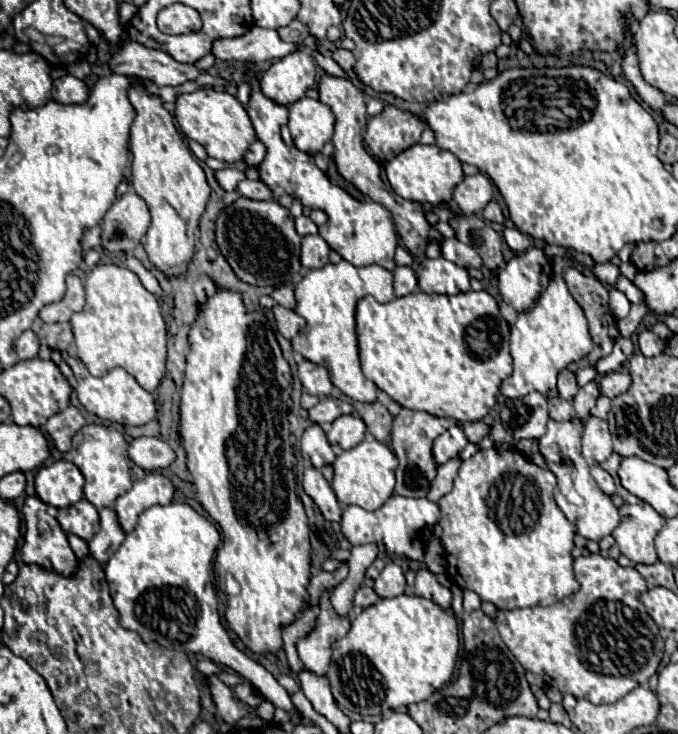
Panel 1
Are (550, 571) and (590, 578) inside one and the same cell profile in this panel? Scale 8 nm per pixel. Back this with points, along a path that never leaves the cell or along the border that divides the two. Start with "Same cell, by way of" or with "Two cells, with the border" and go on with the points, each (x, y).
Two cells, with the border (498, 610), (550, 606), (564, 600), (567, 596), (572, 596), (580, 588), (579, 578), (575, 576), (573, 568), (575, 560)

